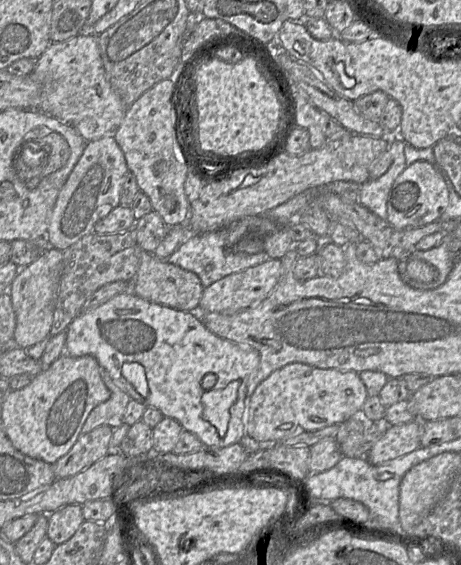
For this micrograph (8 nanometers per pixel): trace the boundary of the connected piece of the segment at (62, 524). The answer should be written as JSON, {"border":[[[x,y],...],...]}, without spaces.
{"border":[[[71,504],[64,506],[47,515],[48,537],[55,545],[68,541],[85,521],[82,513],[82,505]]]}

